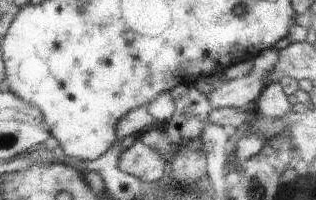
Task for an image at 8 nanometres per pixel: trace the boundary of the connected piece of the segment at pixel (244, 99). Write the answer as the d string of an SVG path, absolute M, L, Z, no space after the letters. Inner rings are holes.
M275 47L265 50L264 53L259 54L257 58L253 59L255 64L252 72L247 77L239 79L230 79L215 87L215 90L208 94L208 102L212 109L218 108L242 108L247 104L254 102L261 95L261 92L269 84L268 73L274 68L277 63L279 50Z

